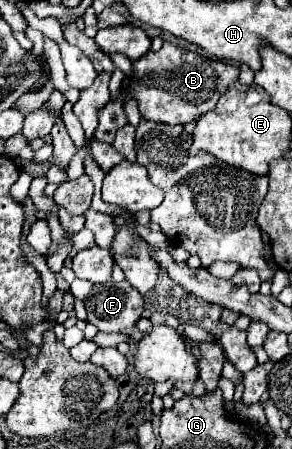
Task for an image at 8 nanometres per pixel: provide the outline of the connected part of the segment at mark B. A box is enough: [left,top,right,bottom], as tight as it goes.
[94,43,238,143]

